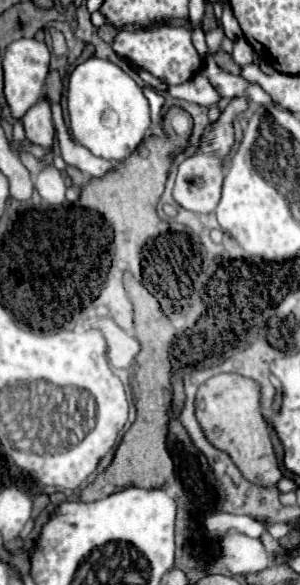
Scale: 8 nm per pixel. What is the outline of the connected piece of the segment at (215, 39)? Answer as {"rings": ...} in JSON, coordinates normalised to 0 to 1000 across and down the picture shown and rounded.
{"rings":[[[723,46],[683,58],[687,74],[710,92],[733,84],[743,63],[747,56],[737,46]]]}

